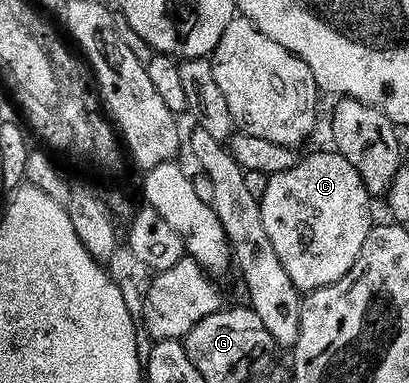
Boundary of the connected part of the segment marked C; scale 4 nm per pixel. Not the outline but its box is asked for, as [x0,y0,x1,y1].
[260,152,375,292]

